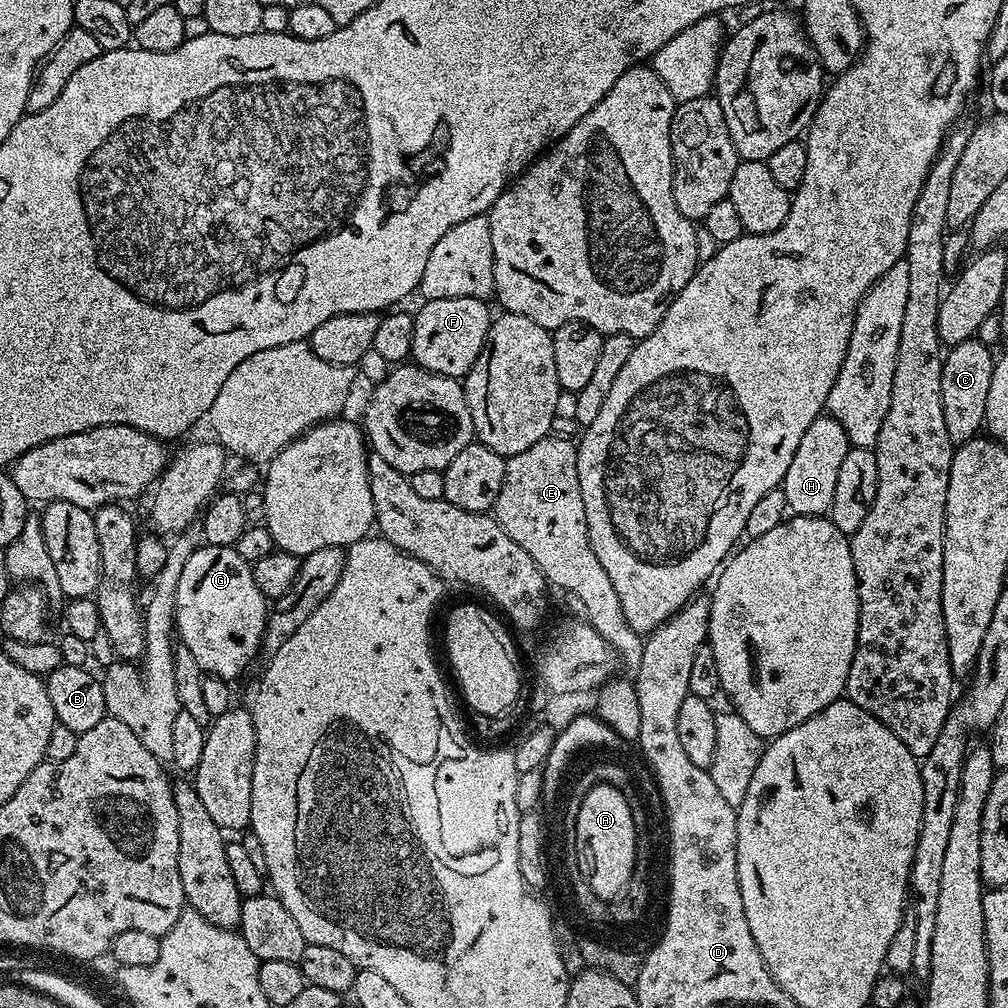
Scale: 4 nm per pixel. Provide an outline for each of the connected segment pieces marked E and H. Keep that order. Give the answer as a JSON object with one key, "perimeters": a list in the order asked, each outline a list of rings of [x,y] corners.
{"perimeters":[[[[557,434],[543,436],[530,450],[522,450],[522,454],[507,457],[504,466],[504,481],[502,490],[496,499],[494,515],[496,521],[504,527],[506,534],[538,562],[538,570],[547,578],[549,585],[569,592],[576,599],[575,603],[584,609],[584,615],[591,628],[598,630],[602,638],[612,649],[612,655],[617,661],[624,663],[625,673],[635,674],[638,666],[642,666],[642,650],[645,637],[626,622],[622,614],[622,602],[618,602],[618,594],[610,582],[610,574],[602,570],[602,562],[594,555],[594,550],[588,541],[588,527],[586,526],[586,506],[582,506],[582,486],[578,486],[578,458],[577,445],[563,440]]],[[[822,414],[802,434],[794,458],[790,458],[790,470],[786,470],[782,485],[786,494],[789,513],[798,516],[824,516],[831,513],[834,502],[834,485],[838,483],[838,469],[849,450],[846,430],[836,419]]]]}

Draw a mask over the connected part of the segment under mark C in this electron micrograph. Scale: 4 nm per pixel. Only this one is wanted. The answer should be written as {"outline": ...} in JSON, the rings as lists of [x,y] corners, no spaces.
{"outline":[[[970,339],[961,344],[951,345],[947,349],[942,366],[942,418],[946,418],[946,434],[950,434],[953,445],[959,446],[968,440],[977,439],[979,428],[985,427],[986,421],[986,398],[990,394],[990,382],[992,381],[992,370],[994,367],[994,352],[981,340]]]}

